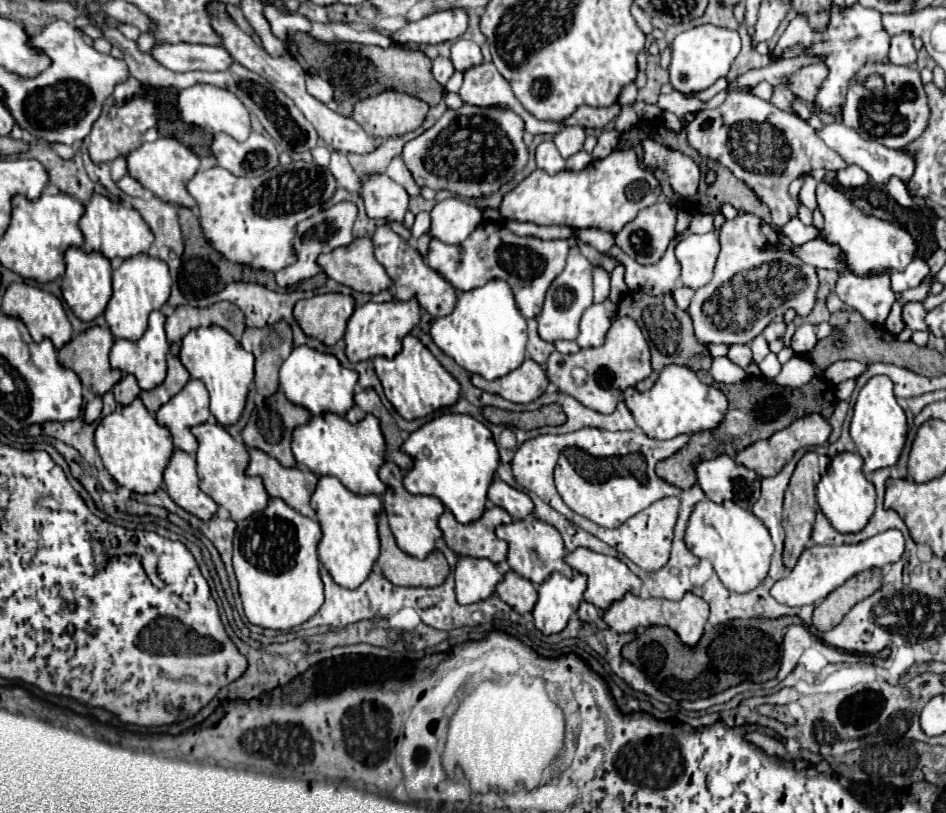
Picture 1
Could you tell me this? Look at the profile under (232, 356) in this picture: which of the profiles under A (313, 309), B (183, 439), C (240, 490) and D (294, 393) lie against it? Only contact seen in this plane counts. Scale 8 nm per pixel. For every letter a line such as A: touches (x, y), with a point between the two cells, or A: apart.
A: apart
B: touches (208, 395)
C: touches (219, 423)
D: apart

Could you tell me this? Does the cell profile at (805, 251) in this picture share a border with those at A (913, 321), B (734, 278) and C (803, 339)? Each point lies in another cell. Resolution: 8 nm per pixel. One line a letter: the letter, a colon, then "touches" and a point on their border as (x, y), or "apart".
A: apart
B: touches (802, 259)
C: apart

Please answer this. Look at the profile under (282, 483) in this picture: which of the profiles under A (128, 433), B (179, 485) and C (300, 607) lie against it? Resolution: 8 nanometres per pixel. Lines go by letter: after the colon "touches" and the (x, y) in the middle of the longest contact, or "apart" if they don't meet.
A: apart
B: apart
C: touches (293, 507)

